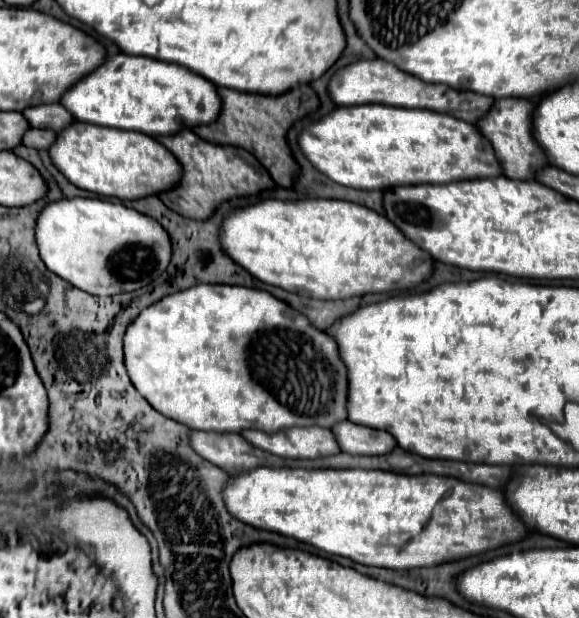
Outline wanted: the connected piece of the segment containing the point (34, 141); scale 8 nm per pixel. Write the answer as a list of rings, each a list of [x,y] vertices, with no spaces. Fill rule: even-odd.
[[[29,128],[23,134],[21,144],[35,148],[35,150],[47,150],[55,140],[55,132],[53,130],[37,130],[37,128]]]

